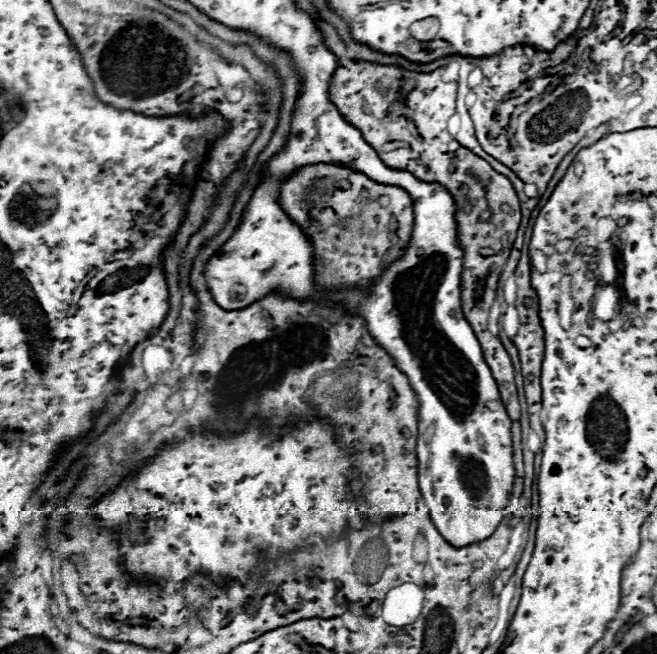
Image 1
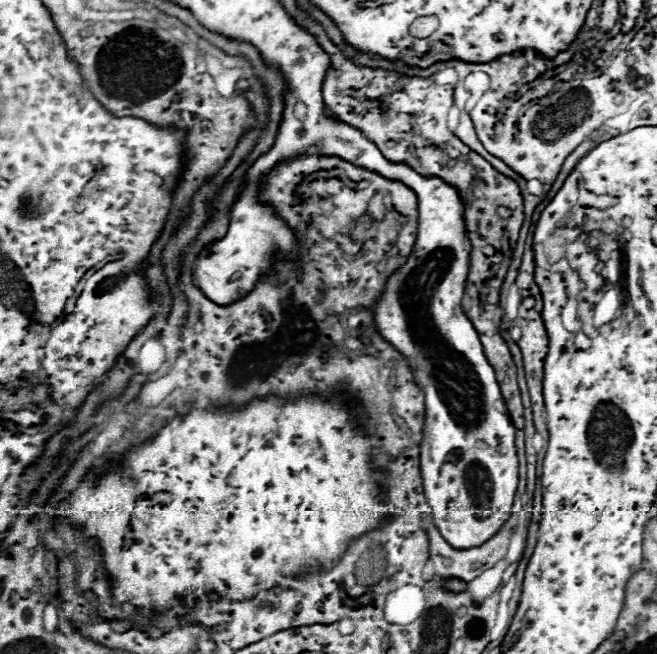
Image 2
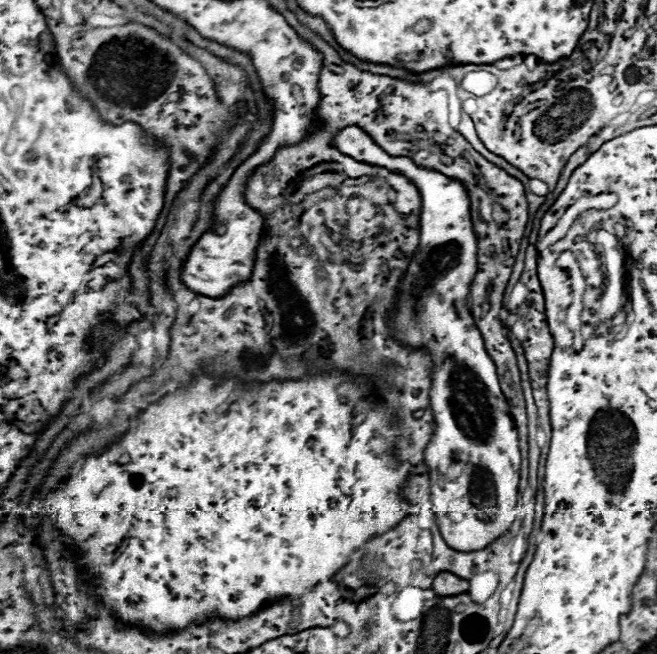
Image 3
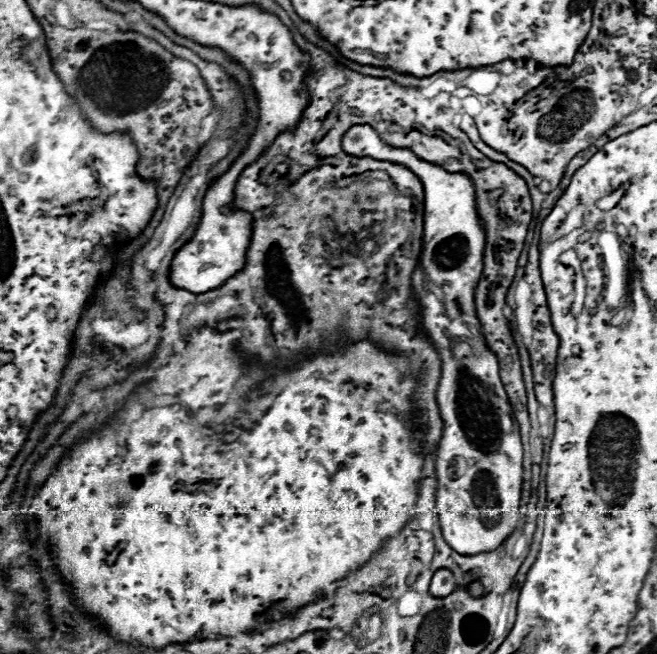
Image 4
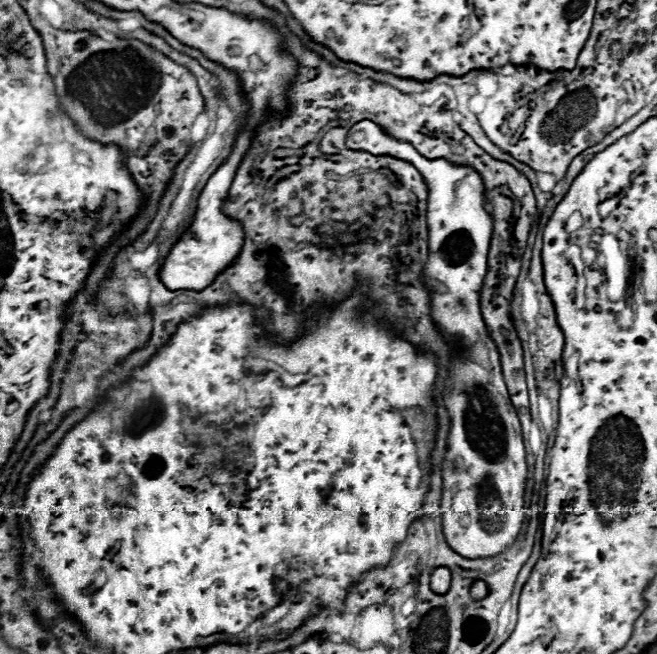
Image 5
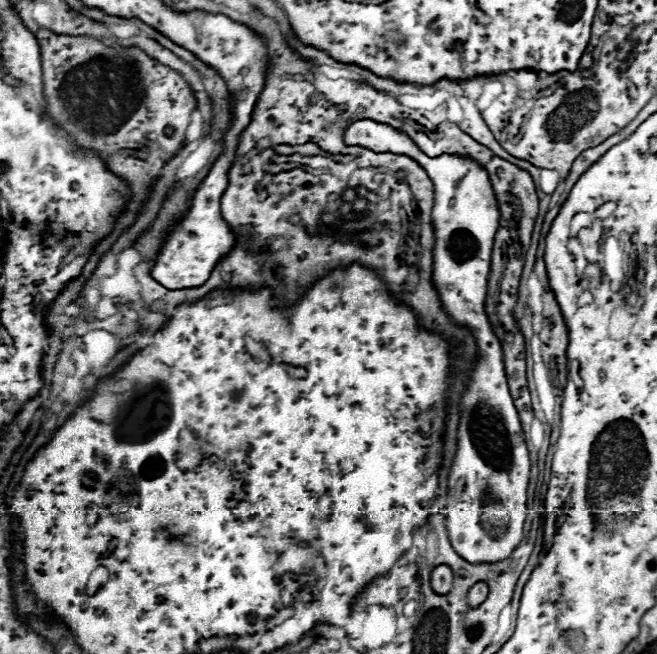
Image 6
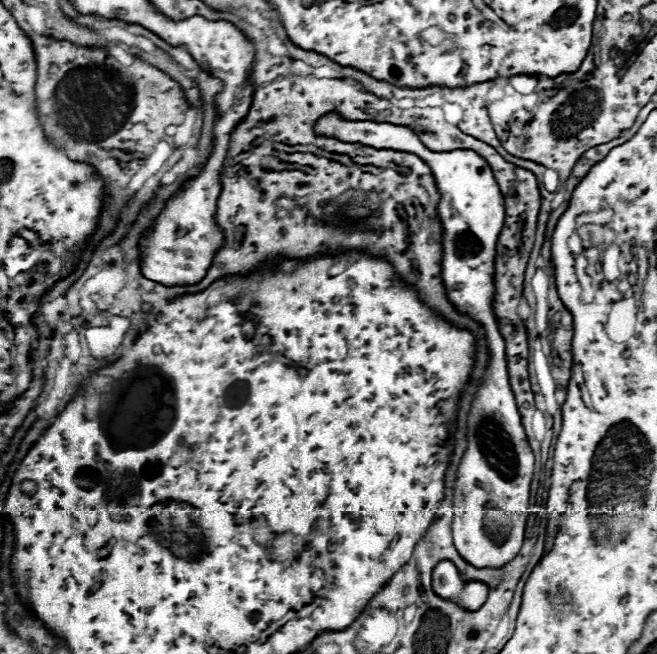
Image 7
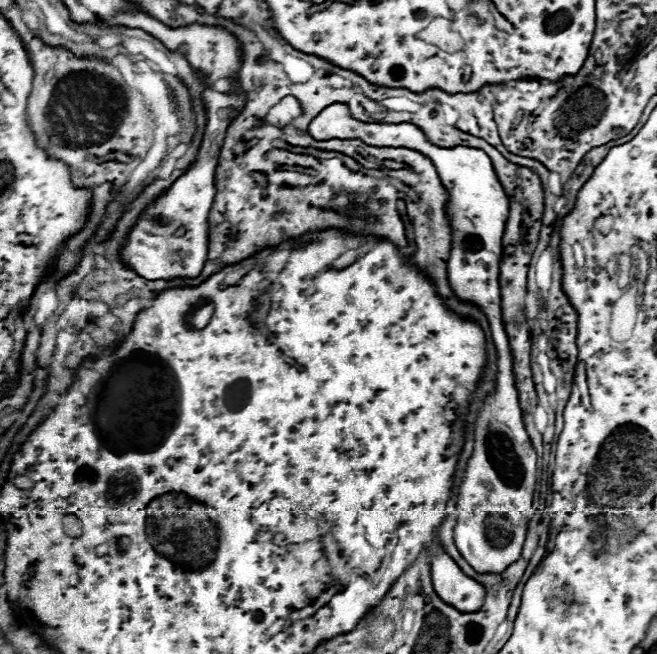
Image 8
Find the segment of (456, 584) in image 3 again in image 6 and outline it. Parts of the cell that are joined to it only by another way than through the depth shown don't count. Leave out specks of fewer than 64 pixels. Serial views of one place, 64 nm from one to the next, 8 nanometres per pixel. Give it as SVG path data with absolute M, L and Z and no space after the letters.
M440 564L440 566L434 568L430 584L432 584L432 590L436 594L448 594L452 590L452 582L454 582L454 574L452 574L450 566Z

